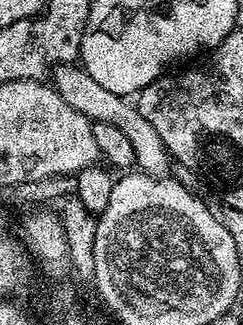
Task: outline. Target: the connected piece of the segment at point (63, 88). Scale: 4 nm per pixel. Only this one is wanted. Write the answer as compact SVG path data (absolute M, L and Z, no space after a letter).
M62 63L56 66L51 73L51 84L63 99L63 103L67 103L67 107L75 107L75 111L89 118L90 122L119 127L119 131L123 131L123 135L131 139L131 147L135 147L135 165L140 172L150 176L160 176L170 172L171 158L165 150L163 139L159 139L155 127L151 127L147 119L143 119L136 104L107 91L105 87L99 87L99 83L95 83L95 79L91 79L91 75L87 75L87 71L77 63Z

